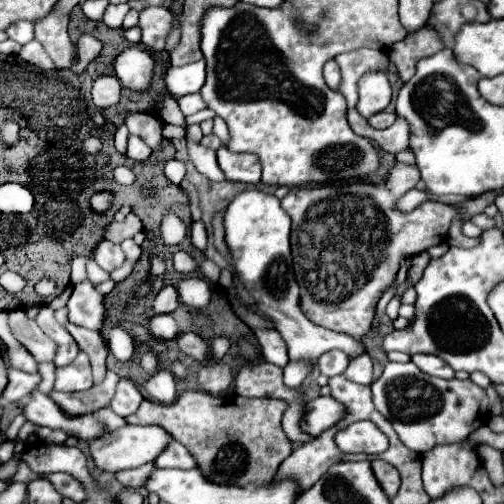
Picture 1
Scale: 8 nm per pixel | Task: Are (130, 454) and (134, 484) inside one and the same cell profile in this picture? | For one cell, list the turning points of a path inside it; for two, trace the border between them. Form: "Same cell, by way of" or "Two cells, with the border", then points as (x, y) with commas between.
Two cells, with the border (115, 473), (120, 472), (121, 470), (140, 468), (141, 466), (143, 466), (143, 464), (155, 463)

